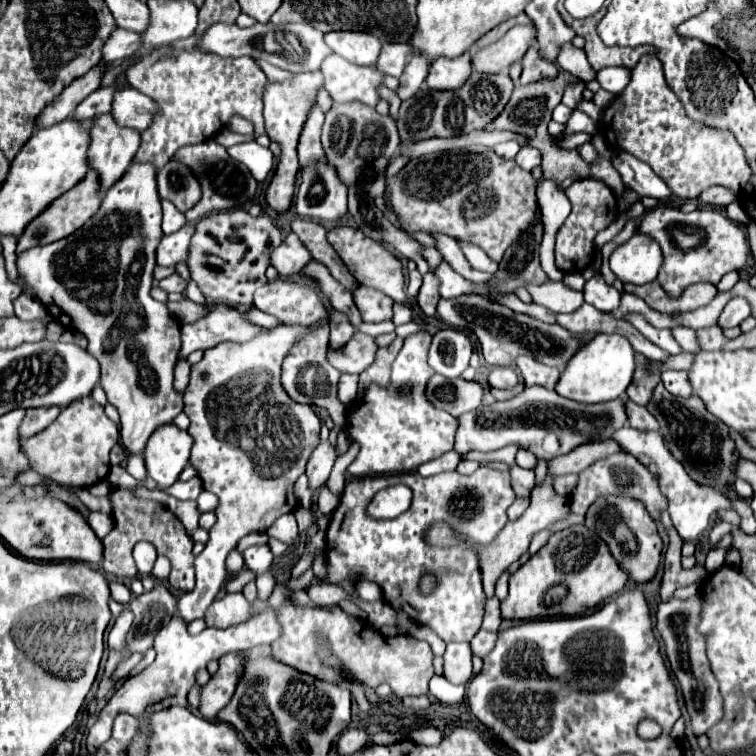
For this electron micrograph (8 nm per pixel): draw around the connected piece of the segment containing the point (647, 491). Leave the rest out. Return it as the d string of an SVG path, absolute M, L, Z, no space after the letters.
M618 452L606 460L598 460L592 466L588 466L584 472L580 472L578 484L572 490L572 494L574 494L574 502L570 502L570 508L574 514L586 514L586 510L598 496L608 496L608 494L622 494L640 500L646 506L652 520L656 522L660 520L660 514L668 508L668 498L662 494L658 478L652 472L648 472L648 468L628 452Z

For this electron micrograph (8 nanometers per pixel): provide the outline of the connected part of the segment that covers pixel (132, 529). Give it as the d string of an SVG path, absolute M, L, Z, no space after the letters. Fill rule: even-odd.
M112 488L108 492L108 500L112 504L112 516L114 516L116 526L102 540L102 544L104 544L104 560L102 560L104 572L108 572L108 574L112 574L116 578L134 578L138 574L138 570L134 566L132 548L134 548L134 544L138 540L148 540L148 542L152 542L156 546L158 554L166 556L172 562L172 572L170 572L172 588L190 592L194 588L194 584L196 584L196 578L194 578L194 554L192 554L194 542L186 534L186 530L182 528L182 522L170 510L166 510L166 506L162 502L140 498L132 490L126 490L126 488Z

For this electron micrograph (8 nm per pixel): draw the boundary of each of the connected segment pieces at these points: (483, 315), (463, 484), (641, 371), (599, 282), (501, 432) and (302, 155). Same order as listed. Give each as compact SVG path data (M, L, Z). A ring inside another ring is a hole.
M458 296L454 300L440 300L438 318L456 330L474 334L480 340L486 362L494 366L510 366L514 364L516 356L528 354L542 364L558 366L562 370L578 350L578 338L562 326L544 324L532 316L512 312L502 304L492 304L478 296Z
M478 468L470 476L460 476L458 472L442 472L430 478L422 478L418 472L402 472L389 475L364 476L360 480L348 480L346 488L340 496L340 506L334 510L328 530L326 530L326 576L324 582L360 582L370 580L376 582L382 590L382 598L392 608L402 608L408 618L420 626L432 628L444 642L470 642L474 634L480 630L482 616L484 616L484 592L480 580L480 568L476 554L468 546L452 546L452 548L434 548L426 546L424 534L430 524L434 522L448 522L456 532L462 534L464 540L488 544L496 538L496 534L506 524L506 510L514 502L516 494L510 486L510 472L500 472L494 468ZM392 484L406 484L412 490L412 506L408 512L400 514L392 520L376 520L366 514L370 500L382 488ZM424 572L438 574L438 588L432 596L422 596L418 592L418 580Z
M638 364L636 372L634 372L634 380L628 386L628 398L640 406L646 406L648 400L652 398L652 388L660 382L660 374L652 374L646 366Z
M596 252L592 260L592 268L596 270L596 274L590 280L586 280L582 294L584 294L584 300L594 308L602 312L610 312L620 306L620 292L604 282L604 278L600 276L600 264L602 264L602 254Z
M526 386L516 398L512 398L512 402L496 402L494 406L484 406L480 410L468 412L464 416L460 416L460 426L456 432L456 444L454 450L460 454L478 450L478 452L492 452L492 450L500 450L508 444L516 444L518 448L530 450L536 458L542 460L552 460L560 454L568 454L570 450L574 450L580 444L586 442L600 442L600 440L608 440L616 430L624 428L628 424L628 416L626 416L626 406L624 400L610 400L604 404L580 404L568 398L558 396L554 390L546 390L544 386Z
M314 102L314 106L310 108L310 114L304 122L304 128L300 132L300 140L298 140L298 158L300 164L310 164L312 160L324 156L322 144L320 144L320 130L324 124L324 112L320 110L320 106Z

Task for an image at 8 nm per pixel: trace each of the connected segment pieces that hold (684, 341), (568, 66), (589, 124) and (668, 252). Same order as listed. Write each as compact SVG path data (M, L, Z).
M678 326L671 331L674 339L680 344L683 351L696 353L701 350L695 330L684 326Z
M562 44L560 52L558 52L558 58L556 58L556 64L560 68L572 72L574 76L580 76L580 80L584 80L584 82L594 80L594 70L590 68L590 64L586 60L584 50L574 48L572 44Z
M574 110L572 118L566 122L564 130L558 136L552 136L552 140L558 144L566 136L572 136L572 134L578 134L578 132L596 132L596 122L582 110Z
M658 204L644 212L636 232L648 234L658 242L664 262L656 282L672 298L678 298L688 286L698 282L718 284L726 272L744 266L750 252L742 228L716 210L694 210L684 214L668 204Z

